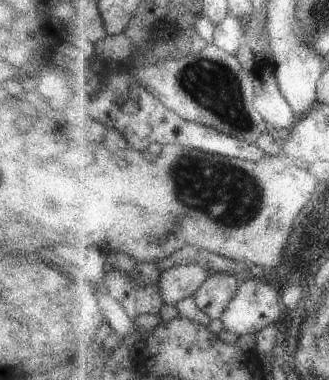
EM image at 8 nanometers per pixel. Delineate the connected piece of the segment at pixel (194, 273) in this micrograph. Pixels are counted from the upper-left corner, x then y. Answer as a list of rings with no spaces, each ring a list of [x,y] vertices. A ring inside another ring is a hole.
[[[194,262],[188,266],[174,266],[161,274],[157,283],[165,304],[177,305],[186,298],[194,297],[202,285],[210,278],[208,266]]]

